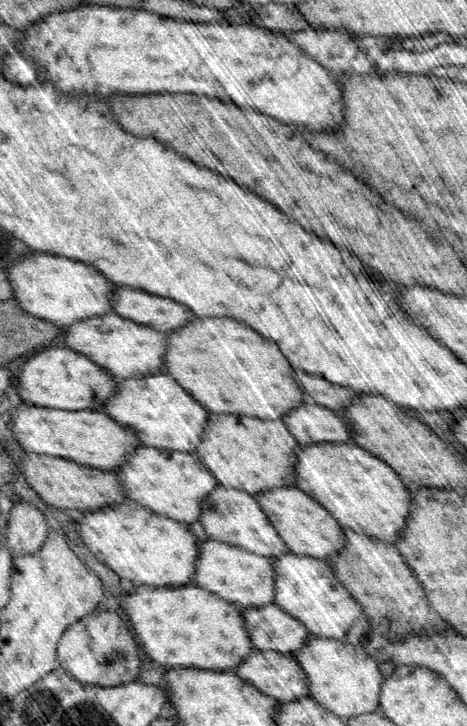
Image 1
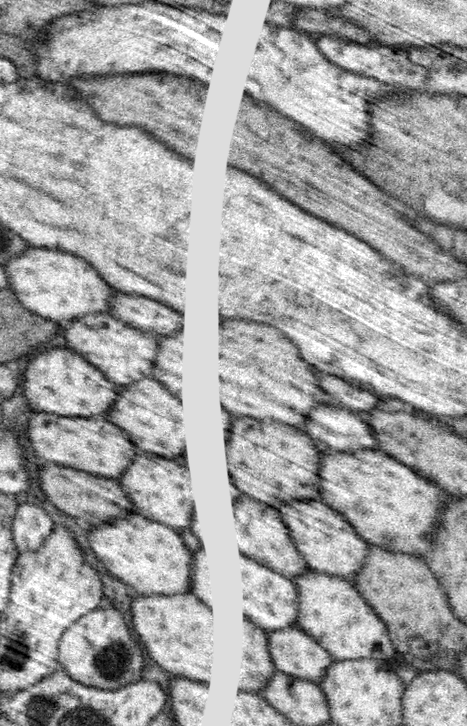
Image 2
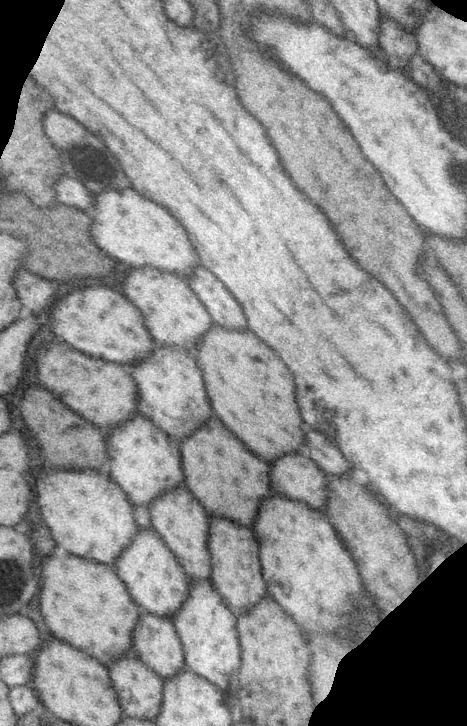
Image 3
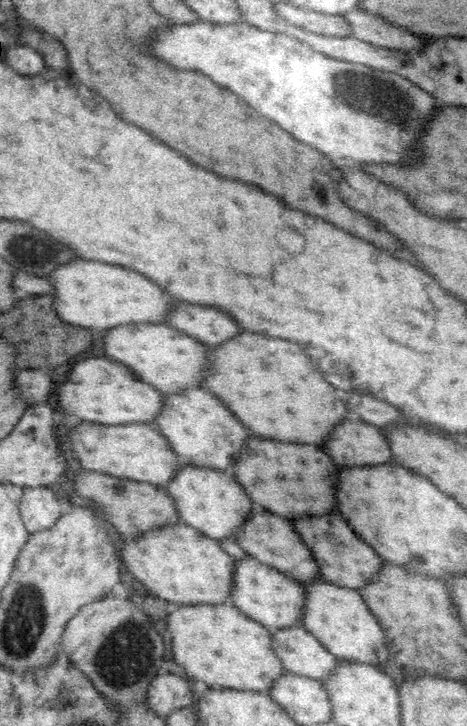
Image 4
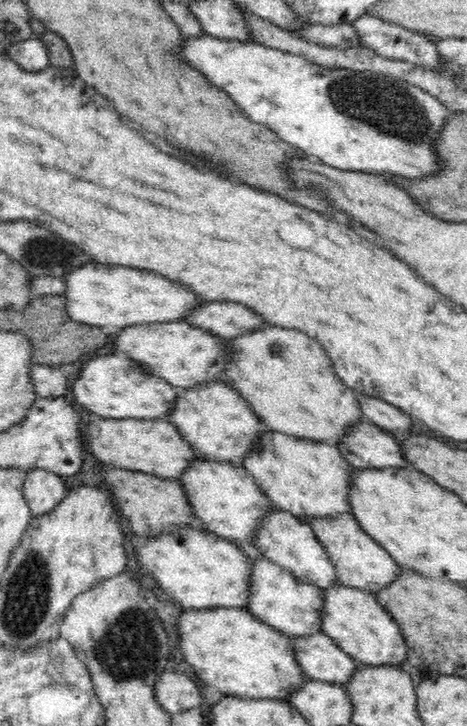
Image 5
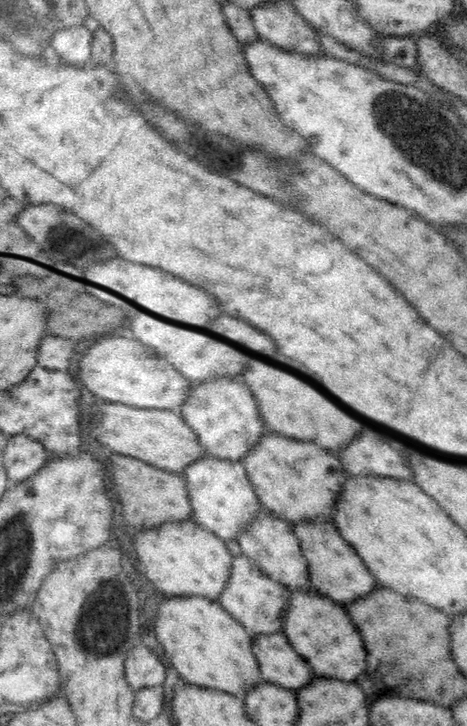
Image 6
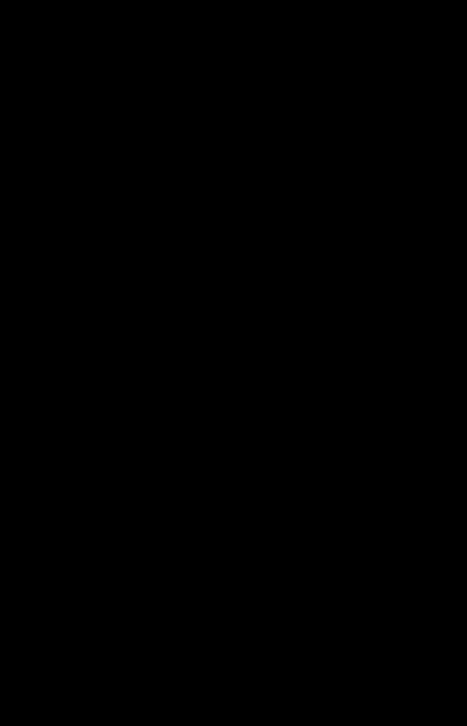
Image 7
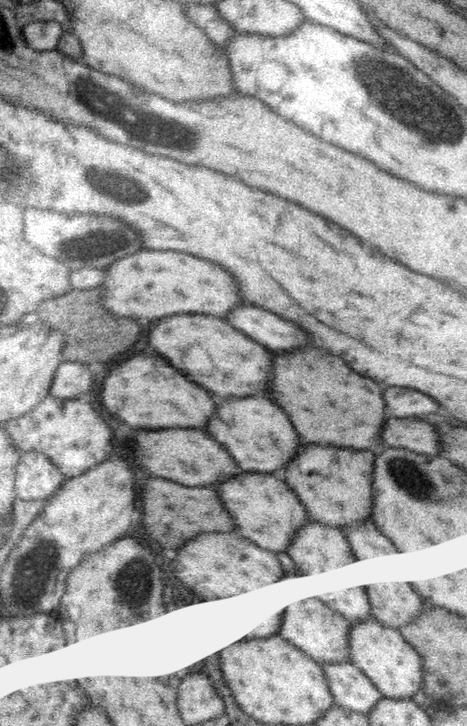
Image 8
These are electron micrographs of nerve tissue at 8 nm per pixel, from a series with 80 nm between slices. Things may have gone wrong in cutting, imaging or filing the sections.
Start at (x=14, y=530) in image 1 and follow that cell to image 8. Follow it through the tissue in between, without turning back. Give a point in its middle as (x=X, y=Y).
(x=38, y=477)

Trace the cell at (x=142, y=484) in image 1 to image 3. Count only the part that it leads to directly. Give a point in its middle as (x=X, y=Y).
(x=148, y=464)

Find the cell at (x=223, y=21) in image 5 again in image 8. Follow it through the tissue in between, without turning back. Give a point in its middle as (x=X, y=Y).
(x=262, y=12)

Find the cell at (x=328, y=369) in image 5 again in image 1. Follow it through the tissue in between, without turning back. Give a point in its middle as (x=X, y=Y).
(x=232, y=371)

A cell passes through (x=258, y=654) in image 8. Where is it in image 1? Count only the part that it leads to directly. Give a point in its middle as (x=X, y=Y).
(x=186, y=628)

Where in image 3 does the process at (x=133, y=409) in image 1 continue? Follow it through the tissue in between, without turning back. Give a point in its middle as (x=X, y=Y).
(x=175, y=395)

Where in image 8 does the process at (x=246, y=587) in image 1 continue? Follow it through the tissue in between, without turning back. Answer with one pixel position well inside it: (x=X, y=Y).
(x=327, y=637)

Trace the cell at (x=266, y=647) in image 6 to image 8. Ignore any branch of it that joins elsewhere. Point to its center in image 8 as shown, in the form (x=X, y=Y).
(x=352, y=689)

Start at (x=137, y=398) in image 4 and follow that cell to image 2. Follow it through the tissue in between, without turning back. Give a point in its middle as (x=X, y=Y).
(x=63, y=383)

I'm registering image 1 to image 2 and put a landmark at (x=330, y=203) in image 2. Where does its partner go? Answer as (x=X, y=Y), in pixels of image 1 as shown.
(x=323, y=208)

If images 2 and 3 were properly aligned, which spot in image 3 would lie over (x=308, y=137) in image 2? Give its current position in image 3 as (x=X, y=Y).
(x=388, y=193)

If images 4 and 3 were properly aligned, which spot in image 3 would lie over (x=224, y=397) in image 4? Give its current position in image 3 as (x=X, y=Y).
(x=215, y=383)

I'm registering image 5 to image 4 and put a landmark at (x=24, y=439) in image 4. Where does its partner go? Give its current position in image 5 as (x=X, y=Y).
(x=27, y=431)

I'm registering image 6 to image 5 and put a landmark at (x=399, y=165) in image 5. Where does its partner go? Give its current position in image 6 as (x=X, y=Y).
(x=426, y=199)

